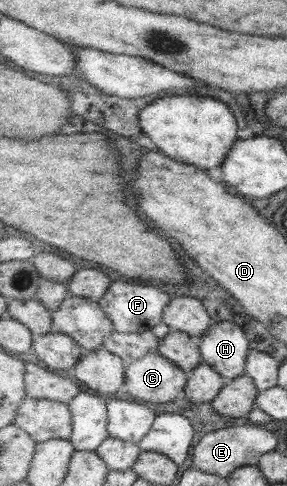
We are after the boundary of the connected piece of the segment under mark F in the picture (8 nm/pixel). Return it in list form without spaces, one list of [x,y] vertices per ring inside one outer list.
[[[120,279],[113,281],[109,291],[99,302],[107,316],[114,322],[116,331],[142,333],[144,330],[153,330],[163,322],[165,309],[169,307],[172,298],[172,295],[162,291],[159,285],[135,285],[132,281]]]

